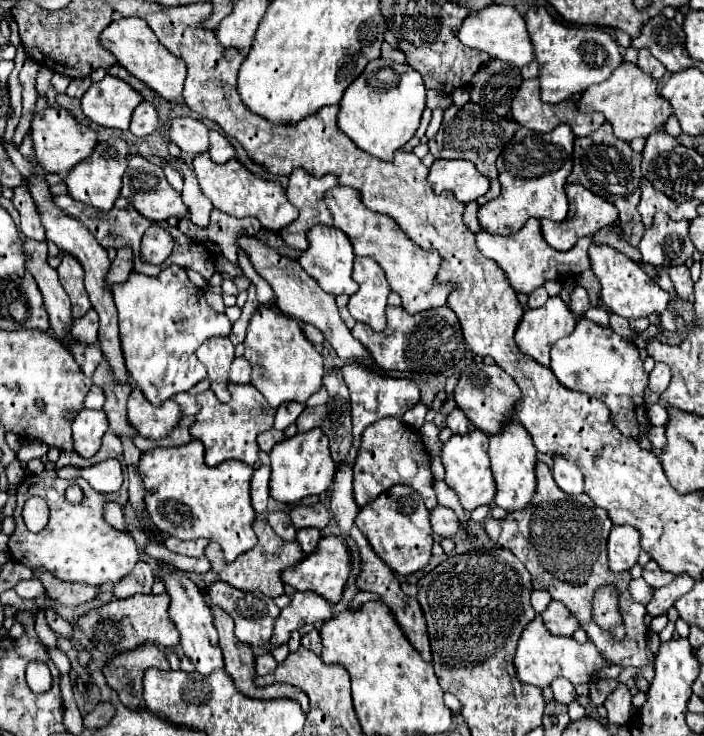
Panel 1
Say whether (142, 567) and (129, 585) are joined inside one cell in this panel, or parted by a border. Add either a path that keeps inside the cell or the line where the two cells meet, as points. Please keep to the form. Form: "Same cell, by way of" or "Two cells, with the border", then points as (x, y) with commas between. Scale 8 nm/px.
Same cell, by way of (133, 576)

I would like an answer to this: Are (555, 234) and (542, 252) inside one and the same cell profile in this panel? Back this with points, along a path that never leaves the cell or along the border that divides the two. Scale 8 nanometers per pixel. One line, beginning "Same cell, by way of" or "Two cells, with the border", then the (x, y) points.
Two cells, with the border (540, 221), (541, 230), (547, 244), (555, 250), (570, 250), (578, 243), (578, 239), (593, 237)

